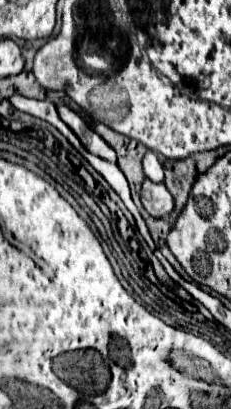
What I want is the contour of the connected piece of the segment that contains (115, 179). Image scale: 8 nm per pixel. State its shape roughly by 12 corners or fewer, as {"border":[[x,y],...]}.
{"border":[[91,157],[89,163],[105,177],[133,217],[141,217],[129,183],[115,163]]}

